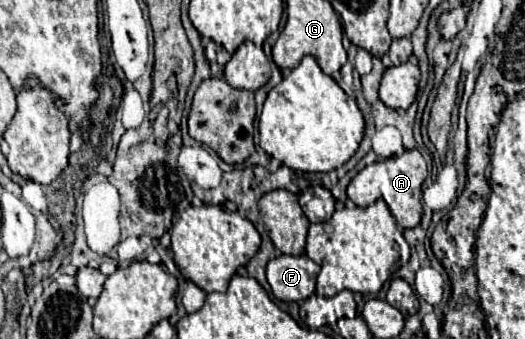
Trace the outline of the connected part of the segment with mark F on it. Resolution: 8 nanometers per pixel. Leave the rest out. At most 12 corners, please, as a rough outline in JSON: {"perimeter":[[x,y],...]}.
{"perimeter":[[282,254],[268,262],[266,278],[278,300],[314,294],[320,266]]}

